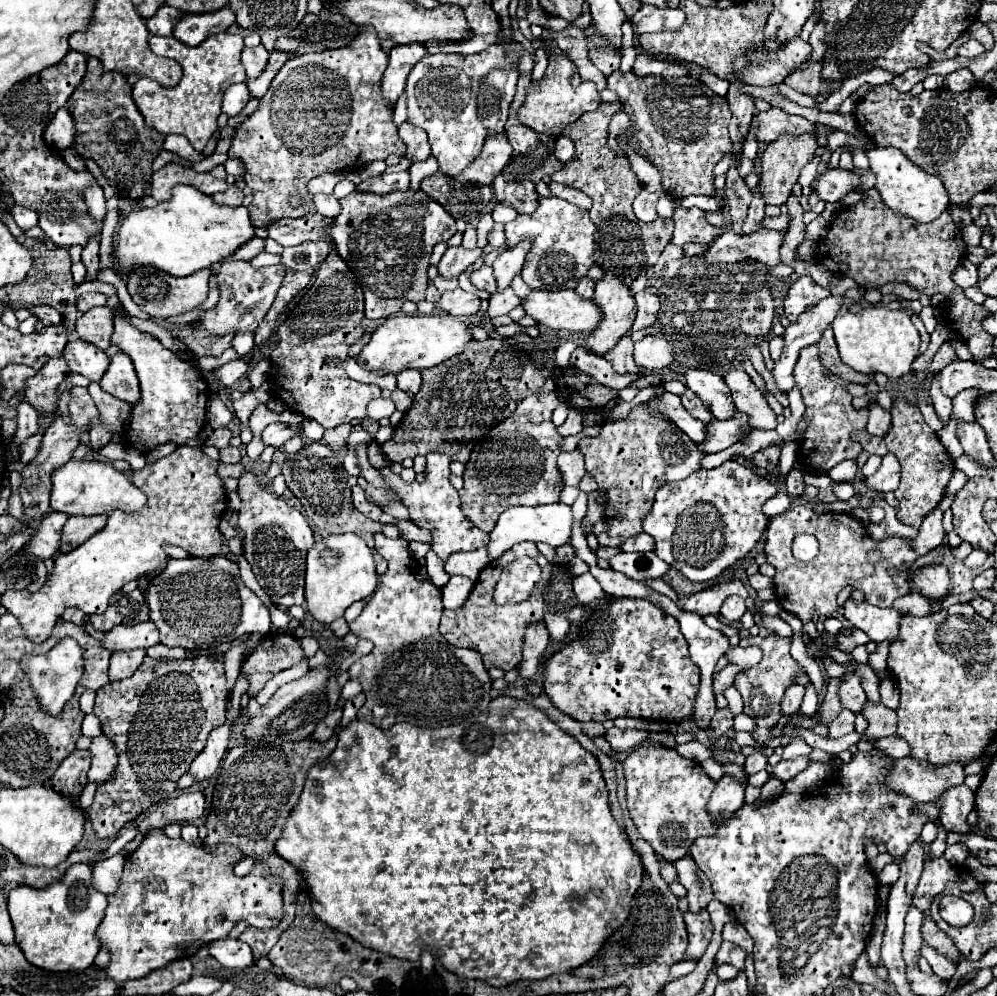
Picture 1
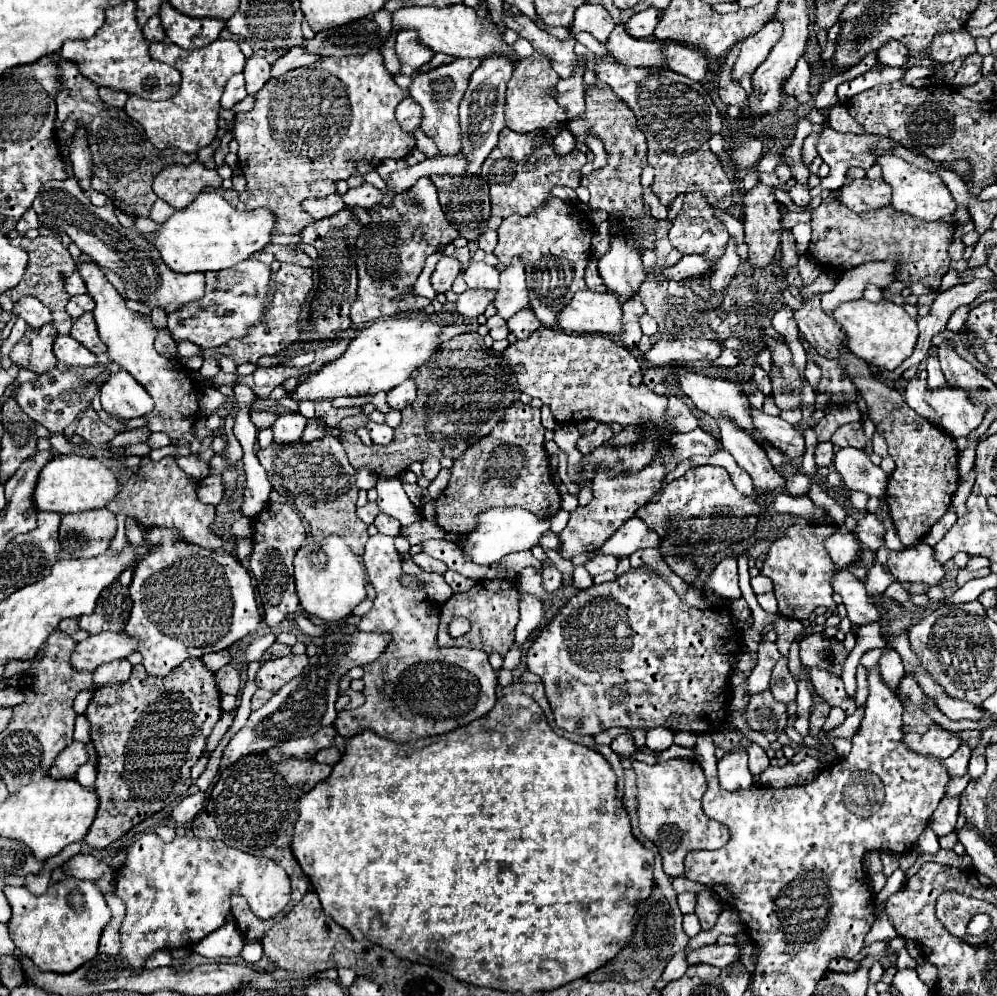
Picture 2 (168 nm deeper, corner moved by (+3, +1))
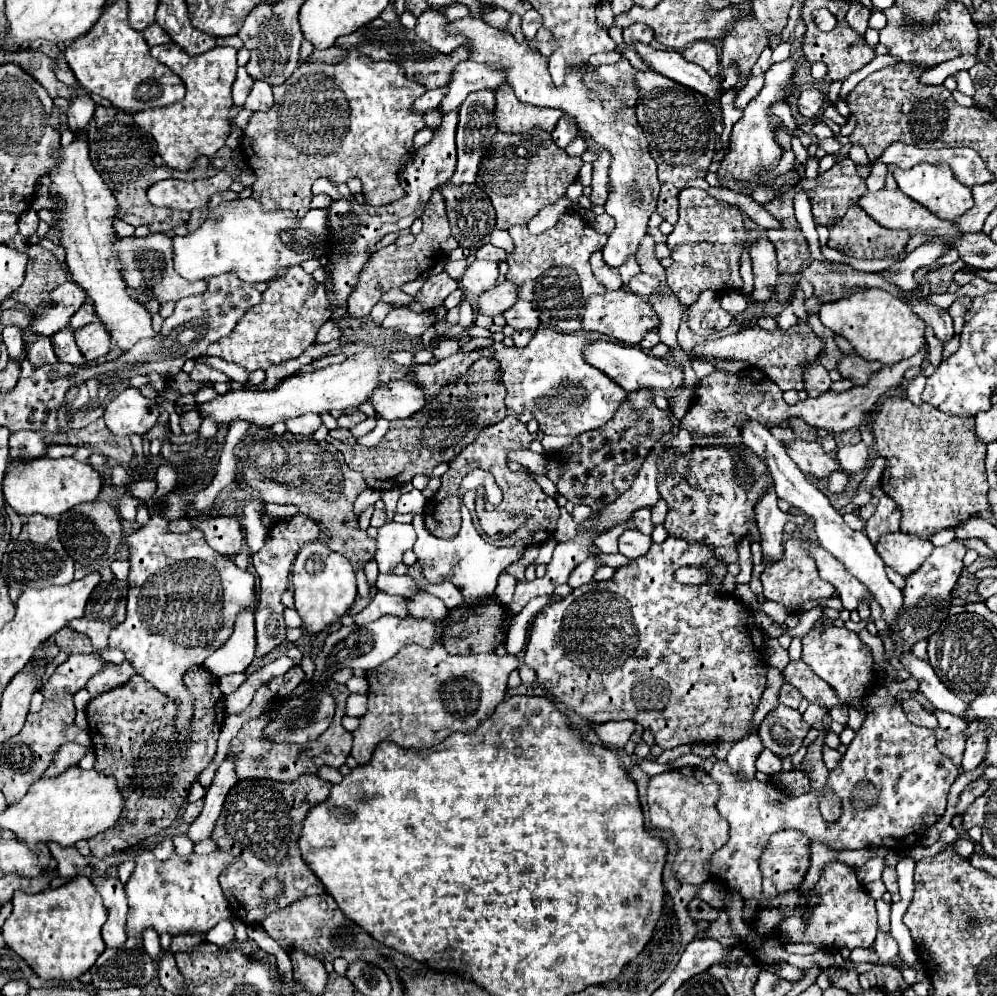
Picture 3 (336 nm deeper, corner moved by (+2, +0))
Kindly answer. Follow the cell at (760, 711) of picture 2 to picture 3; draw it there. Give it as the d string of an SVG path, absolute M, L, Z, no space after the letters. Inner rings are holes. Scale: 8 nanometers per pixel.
M777 705L773 711L769 711L759 725L763 745L779 757L795 753L801 747L807 731L809 725L801 719L801 713L785 705Z

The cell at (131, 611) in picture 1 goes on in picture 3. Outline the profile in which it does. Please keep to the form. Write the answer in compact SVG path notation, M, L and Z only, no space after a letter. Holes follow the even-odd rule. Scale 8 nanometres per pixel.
M103 581L95 587L85 607L85 615L75 619L71 627L85 633L97 651L107 647L107 637L125 619L127 603L127 581Z

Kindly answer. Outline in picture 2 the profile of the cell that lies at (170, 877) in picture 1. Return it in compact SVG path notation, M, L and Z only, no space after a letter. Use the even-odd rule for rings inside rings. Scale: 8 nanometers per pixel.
M154 832L142 834L130 848L126 864L118 870L118 878L114 882L114 892L126 904L126 918L120 928L122 948L120 956L124 956L130 966L136 970L142 968L146 956L156 950L170 950L170 948L192 948L204 936L218 930L226 916L230 914L230 896L238 890L250 904L250 910L262 918L270 920L284 910L290 902L290 878L288 874L268 858L254 858L242 850L226 846L222 840L202 840L202 838L174 838L172 842L164 842Z

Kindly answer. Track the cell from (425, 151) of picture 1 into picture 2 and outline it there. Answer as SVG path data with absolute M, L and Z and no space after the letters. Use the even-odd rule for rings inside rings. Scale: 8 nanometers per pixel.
M406 98L398 104L396 118L406 132L414 132L422 122L422 108L418 106L418 102L414 102L414 98Z

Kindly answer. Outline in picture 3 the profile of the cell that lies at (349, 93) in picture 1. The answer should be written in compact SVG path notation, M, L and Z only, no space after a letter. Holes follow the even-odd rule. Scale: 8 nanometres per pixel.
M355 49L333 67L323 63L301 63L291 79L273 87L275 105L269 111L255 111L243 129L243 159L257 177L251 187L251 197L263 203L267 211L289 209L295 217L303 217L311 209L311 185L321 177L333 183L347 183L351 177L359 177L369 205L387 205L403 197L405 191L397 181L397 173L415 153L415 133L425 127L421 115L411 115L411 105L425 91L423 85L405 77L405 69L399 63L371 61Z

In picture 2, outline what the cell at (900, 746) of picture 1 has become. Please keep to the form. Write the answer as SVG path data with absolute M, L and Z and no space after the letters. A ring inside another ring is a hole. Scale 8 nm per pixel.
M932 724L930 730L924 734L906 734L904 742L910 750L914 750L918 754L932 754L942 760L952 756L960 746L958 734L948 732L948 730L940 728L938 724Z

